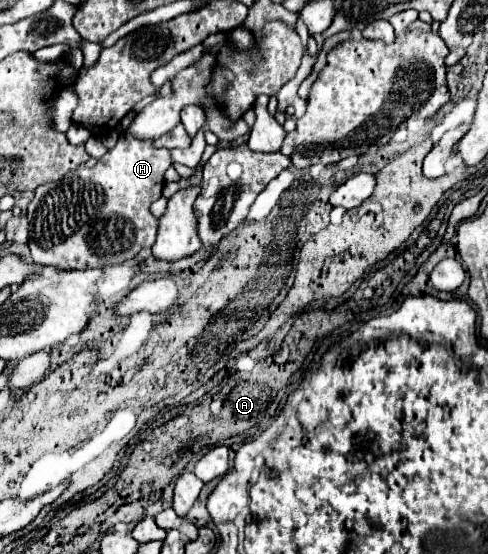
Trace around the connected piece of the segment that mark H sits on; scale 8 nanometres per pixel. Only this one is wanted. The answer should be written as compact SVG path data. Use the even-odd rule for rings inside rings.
M121 133L117 145L107 151L95 167L81 165L67 173L63 181L47 183L35 189L35 197L27 207L29 219L29 249L39 265L53 265L59 269L91 269L103 265L117 265L133 259L141 249L151 247L157 237L159 219L151 213L151 203L161 197L163 173L171 165L167 149L153 147L153 141L139 141L133 133Z

